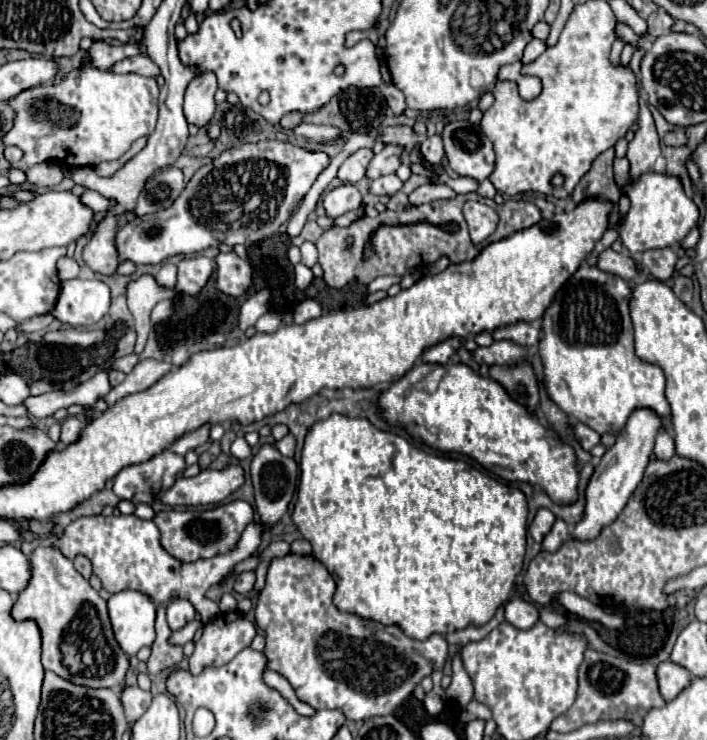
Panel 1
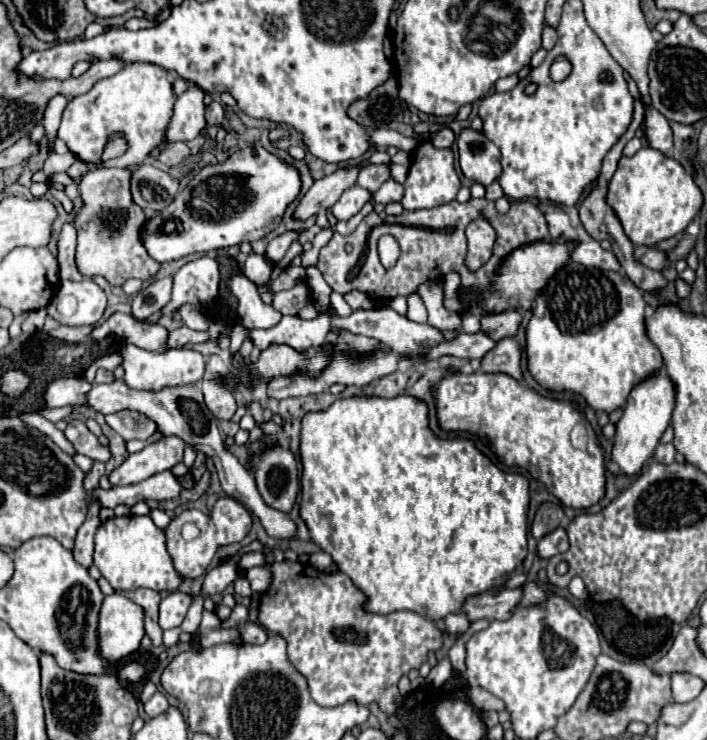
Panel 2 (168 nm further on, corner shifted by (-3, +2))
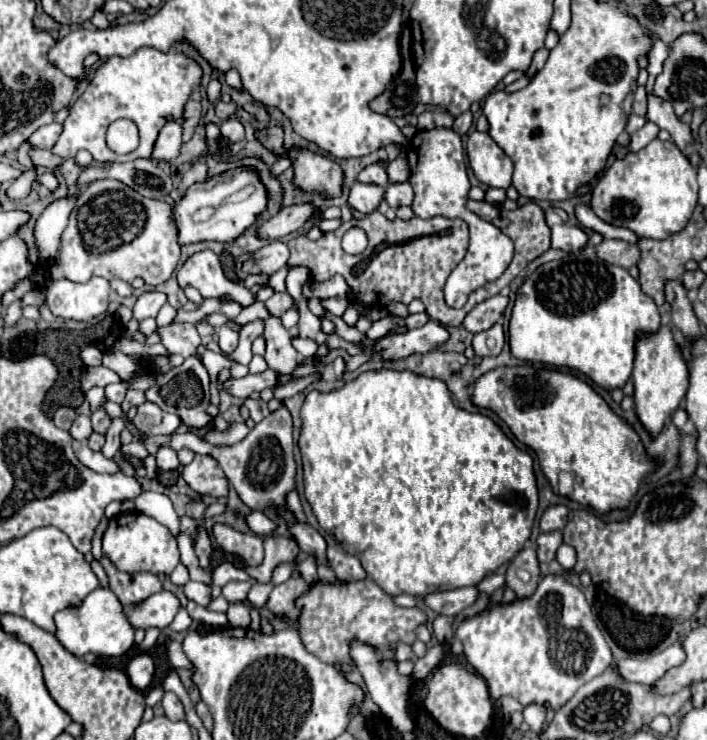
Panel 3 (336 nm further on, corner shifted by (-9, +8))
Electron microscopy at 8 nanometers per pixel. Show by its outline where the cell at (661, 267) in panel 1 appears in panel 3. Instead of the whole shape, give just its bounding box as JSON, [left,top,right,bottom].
[597,240,641,268]

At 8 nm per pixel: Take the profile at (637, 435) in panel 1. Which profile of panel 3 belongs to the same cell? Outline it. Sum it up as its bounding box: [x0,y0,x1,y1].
[633,326,689,438]

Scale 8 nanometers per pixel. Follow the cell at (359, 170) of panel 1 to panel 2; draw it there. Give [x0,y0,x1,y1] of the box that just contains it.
[293,166,357,220]

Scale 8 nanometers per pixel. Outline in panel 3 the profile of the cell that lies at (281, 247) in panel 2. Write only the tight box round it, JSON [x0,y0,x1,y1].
[243,240,289,274]

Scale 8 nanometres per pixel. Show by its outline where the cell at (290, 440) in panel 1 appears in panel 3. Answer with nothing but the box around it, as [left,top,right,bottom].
[245,398,269,422]

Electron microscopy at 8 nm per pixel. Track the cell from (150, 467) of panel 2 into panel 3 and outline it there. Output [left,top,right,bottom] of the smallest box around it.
[73,440,121,474]

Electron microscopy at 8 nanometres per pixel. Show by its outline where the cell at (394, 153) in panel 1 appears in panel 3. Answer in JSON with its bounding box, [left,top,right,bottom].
[357,164,389,188]

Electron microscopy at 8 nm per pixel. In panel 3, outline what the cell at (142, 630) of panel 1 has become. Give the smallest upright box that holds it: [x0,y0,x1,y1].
[55,588,135,658]

